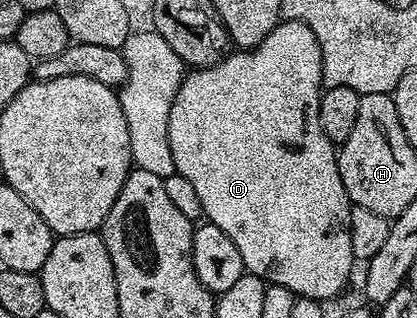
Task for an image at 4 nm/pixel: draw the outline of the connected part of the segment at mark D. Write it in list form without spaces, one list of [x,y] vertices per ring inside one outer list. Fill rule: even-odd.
[[[283,19],[271,30],[269,37],[265,37],[265,41],[256,47],[232,50],[224,55],[220,63],[184,74],[181,89],[177,89],[177,97],[173,97],[173,105],[169,109],[169,153],[173,153],[175,174],[187,178],[193,184],[201,200],[206,222],[217,225],[217,229],[221,229],[221,233],[225,233],[225,237],[237,245],[246,274],[261,277],[268,285],[281,285],[296,297],[328,301],[342,293],[351,275],[351,266],[356,266],[357,260],[353,253],[353,241],[349,241],[349,217],[353,204],[341,181],[336,144],[325,137],[321,129],[319,97],[323,90],[323,58],[317,33],[313,33],[313,29],[301,21]]]

